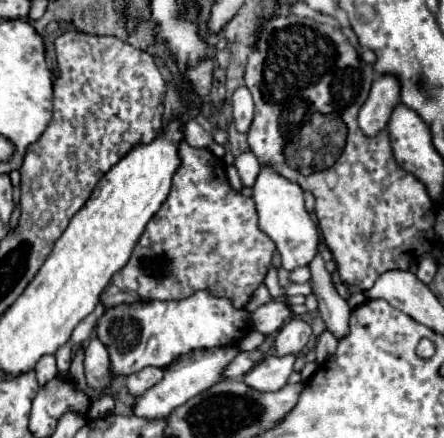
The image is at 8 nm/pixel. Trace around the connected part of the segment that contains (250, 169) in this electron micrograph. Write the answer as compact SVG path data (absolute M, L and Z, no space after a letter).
M251 151L241 153L241 155L235 159L235 167L237 167L237 171L239 171L239 177L241 177L243 185L245 185L245 187L253 187L257 175L259 175L259 171L261 171L261 165L259 165L257 157L255 157Z

